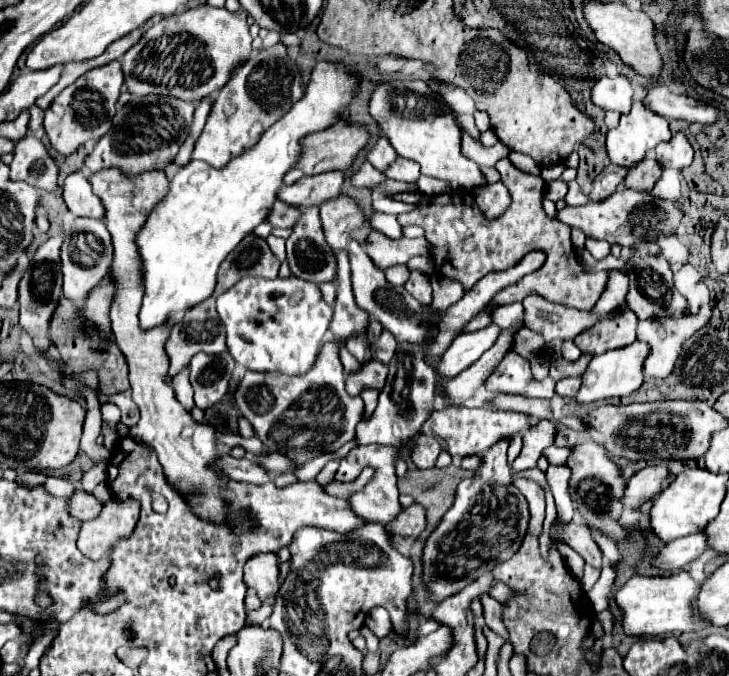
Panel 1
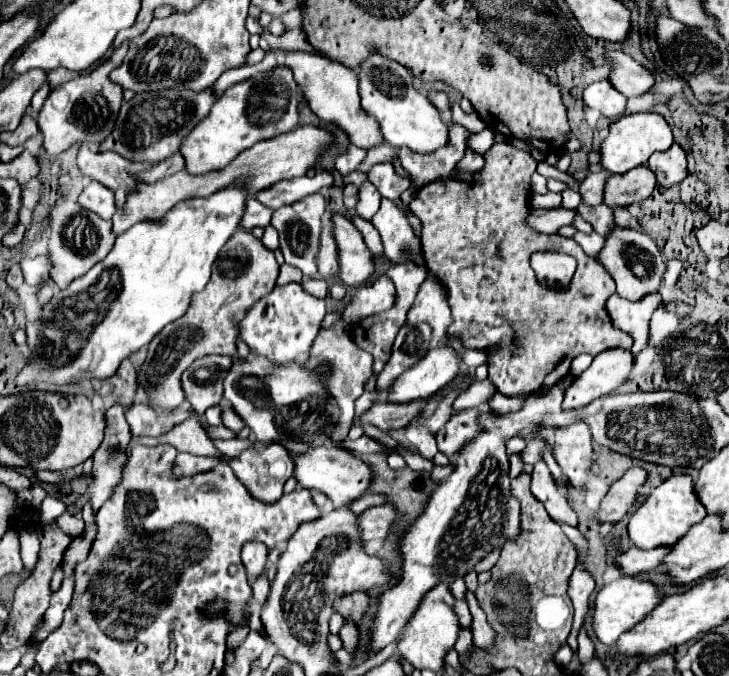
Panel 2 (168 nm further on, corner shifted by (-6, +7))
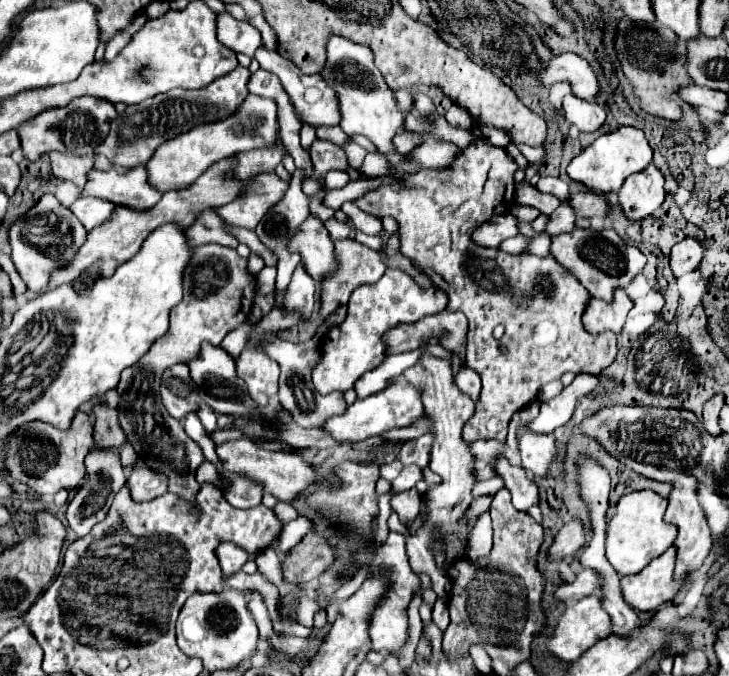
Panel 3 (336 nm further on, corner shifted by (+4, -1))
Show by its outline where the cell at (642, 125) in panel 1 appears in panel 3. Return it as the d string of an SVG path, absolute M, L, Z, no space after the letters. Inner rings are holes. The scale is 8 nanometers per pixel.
M622 125L614 131L600 135L590 147L586 147L578 157L574 157L572 163L568 165L568 175L576 181L586 183L590 191L616 193L628 175L646 169L650 161L652 161L652 147L644 137L644 133L636 127Z

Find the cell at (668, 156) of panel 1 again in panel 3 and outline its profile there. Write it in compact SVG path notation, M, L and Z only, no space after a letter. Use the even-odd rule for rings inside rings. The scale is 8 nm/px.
M650 163L644 171L630 175L618 191L618 201L630 219L644 219L666 199L664 173Z

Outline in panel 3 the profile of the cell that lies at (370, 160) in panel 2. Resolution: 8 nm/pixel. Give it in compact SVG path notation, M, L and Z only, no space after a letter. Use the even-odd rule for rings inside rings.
M350 143L350 145L346 145L346 147L344 147L344 151L346 151L346 155L348 155L348 163L350 163L354 169L358 169L358 167L364 163L366 149L362 149L360 145Z

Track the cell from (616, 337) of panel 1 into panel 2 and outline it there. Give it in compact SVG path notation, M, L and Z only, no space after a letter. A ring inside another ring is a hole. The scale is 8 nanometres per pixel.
M506 141L504 143L494 143L484 153L484 167L478 171L480 173L480 179L476 179L476 183L464 183L464 181L454 181L454 179L438 179L438 181L432 181L432 183L420 187L416 191L416 195L414 195L414 199L410 201L410 211L416 217L420 217L420 221L422 221L420 243L422 243L424 263L450 289L450 307L452 307L454 323L448 329L448 337L460 337L466 349L482 349L482 351L488 351L488 349L496 347L494 355L488 357L488 379L492 381L492 385L496 387L496 391L502 393L502 395L506 395L506 397L526 397L526 395L532 395L532 393L542 391L542 389L550 389L552 385L556 385L558 381L562 381L570 373L572 359L578 357L578 355L582 355L582 353L598 355L600 351L606 351L606 349L616 349L616 347L630 349L630 345L632 345L632 337L628 337L626 333L620 333L608 321L606 299L614 293L612 277L608 277L608 273L604 273L604 269L600 269L600 265L596 265L596 261L592 261L592 257L588 257L574 239L560 237L560 235L532 233L532 229L528 229L524 225L524 213L528 213L528 209L530 209L530 177L536 171L536 165L538 165L536 159L528 151L522 151L522 149L518 149L518 147L514 147L512 143L506 143ZM536 251L560 251L560 253L572 255L578 261L578 269L576 269L574 279L572 279L572 283L570 283L568 289L556 291L556 289L550 289L550 287L546 287L546 285L542 285L542 283L536 281L536 275L534 275L534 271L530 267L530 255L536 253Z

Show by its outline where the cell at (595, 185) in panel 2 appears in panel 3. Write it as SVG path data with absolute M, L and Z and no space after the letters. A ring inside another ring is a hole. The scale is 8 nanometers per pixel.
M562 201L560 207L550 215L550 223L546 225L546 231L550 235L560 235L560 233L568 233L574 227L576 227L576 213L574 209L570 209L570 201Z

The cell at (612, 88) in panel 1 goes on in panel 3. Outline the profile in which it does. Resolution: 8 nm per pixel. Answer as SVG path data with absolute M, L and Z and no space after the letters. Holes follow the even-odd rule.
M568 95L564 99L562 107L564 107L566 119L572 121L580 131L586 131L586 133L598 131L606 121L606 109L602 105L588 103L588 101L580 99L580 97Z

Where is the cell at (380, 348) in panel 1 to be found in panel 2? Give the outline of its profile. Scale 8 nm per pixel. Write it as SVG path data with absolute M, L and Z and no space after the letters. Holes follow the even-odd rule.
M378 277L372 283L366 283L362 287L356 287L348 305L344 307L342 319L348 325L358 323L362 319L386 311L392 307L394 301L394 287L392 281Z

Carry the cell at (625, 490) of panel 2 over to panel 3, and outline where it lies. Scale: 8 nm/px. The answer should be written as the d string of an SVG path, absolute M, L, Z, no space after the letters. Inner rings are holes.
M580 519L566 523L560 529L560 533L554 537L554 543L548 551L548 561L562 559L562 557L578 553L582 549L582 545L586 543L586 533L588 533L588 529L584 527L584 523Z

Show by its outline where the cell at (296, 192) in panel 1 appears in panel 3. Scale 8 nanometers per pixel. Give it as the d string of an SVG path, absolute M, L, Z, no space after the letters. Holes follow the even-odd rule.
M262 173L256 177L256 183L246 189L246 193L216 209L216 213L232 227L246 227L254 229L258 221L272 209L286 193L288 183L282 181L276 173Z

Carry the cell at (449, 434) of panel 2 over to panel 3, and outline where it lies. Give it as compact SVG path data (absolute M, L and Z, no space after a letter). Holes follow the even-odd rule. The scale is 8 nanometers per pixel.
M426 433L418 439L412 439L412 441L406 441L400 449L400 455L398 459L404 463L404 465L418 465L420 469L428 467L430 465L430 443L434 441L434 435L432 433Z

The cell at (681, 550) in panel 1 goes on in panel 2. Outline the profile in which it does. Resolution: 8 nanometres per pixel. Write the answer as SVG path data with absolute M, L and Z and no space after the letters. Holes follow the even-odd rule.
M630 547L630 549L624 549L616 557L616 565L620 567L620 573L628 575L628 577L634 577L638 573L648 573L660 565L660 561L664 559L664 553L668 553L668 549L670 547L650 549L648 553L640 553L640 549Z

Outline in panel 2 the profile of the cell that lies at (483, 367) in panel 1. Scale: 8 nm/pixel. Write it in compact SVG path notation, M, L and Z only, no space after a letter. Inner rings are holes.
M376 401L366 413L354 419L354 425L374 425L382 431L402 429L418 415L422 403L424 401L412 401L412 405L384 405L382 401Z

